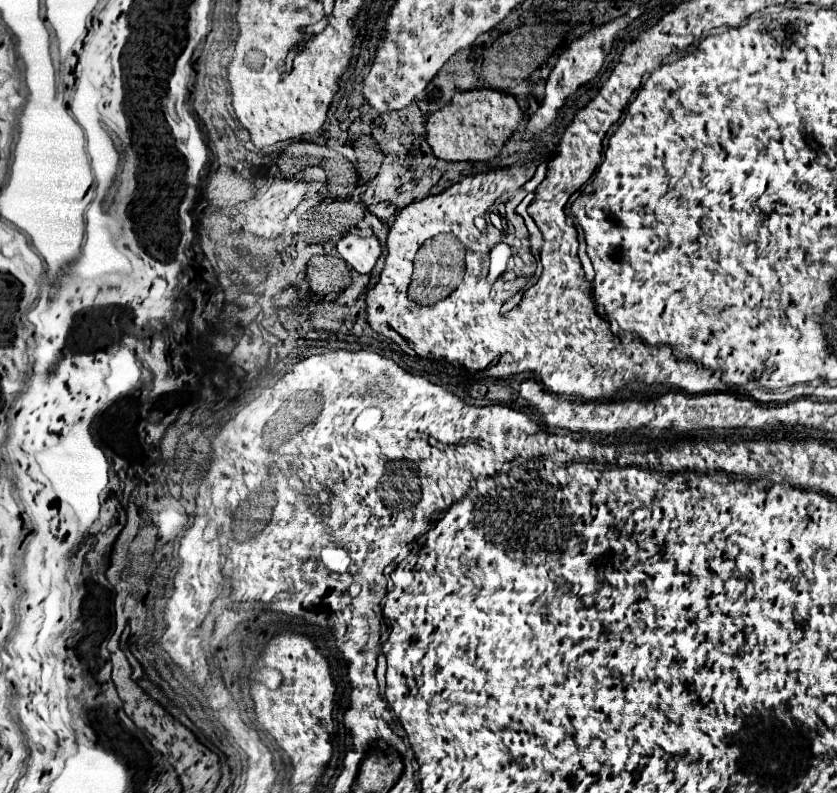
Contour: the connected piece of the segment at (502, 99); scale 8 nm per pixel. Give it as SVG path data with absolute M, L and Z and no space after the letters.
M494 89L460 91L446 107L430 113L426 121L426 141L434 155L446 161L488 161L498 155L522 119L524 111L514 95Z

